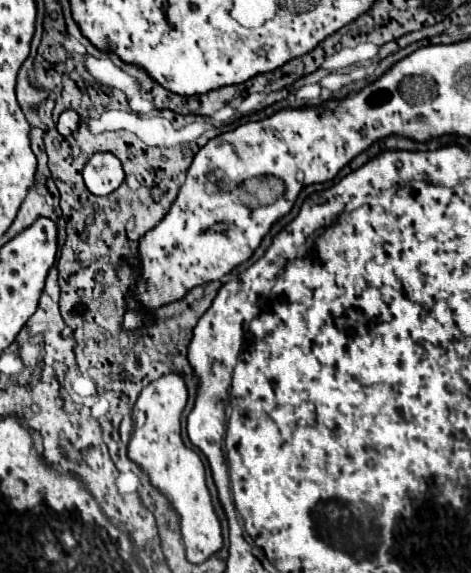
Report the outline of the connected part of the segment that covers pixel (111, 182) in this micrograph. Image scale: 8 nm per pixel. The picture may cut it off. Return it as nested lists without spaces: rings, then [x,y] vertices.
[[[103,158],[103,168],[85,168],[83,180],[91,194],[107,196],[123,184],[125,172],[117,158]]]

